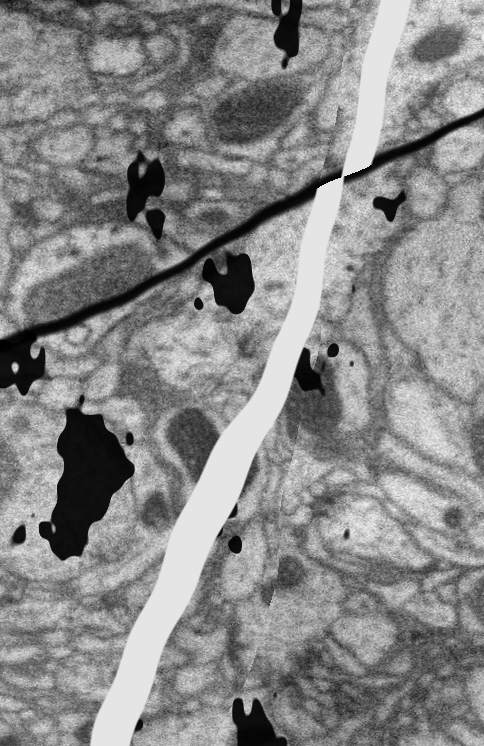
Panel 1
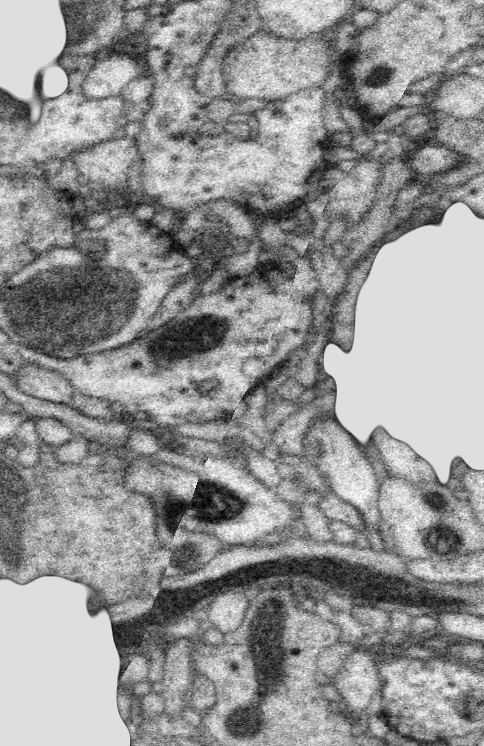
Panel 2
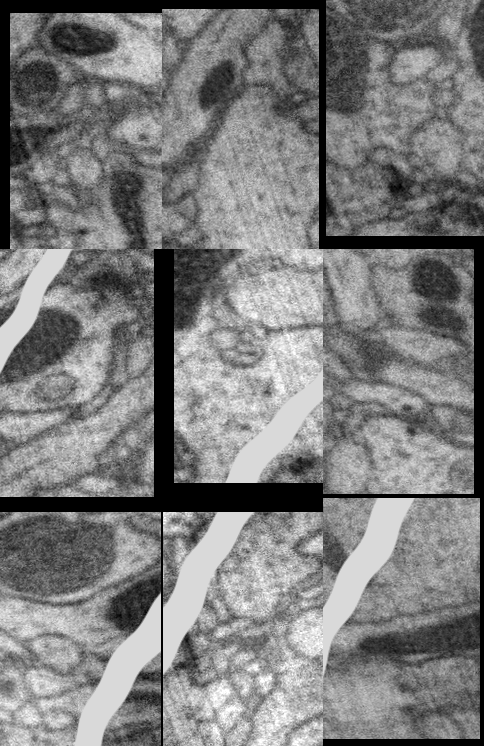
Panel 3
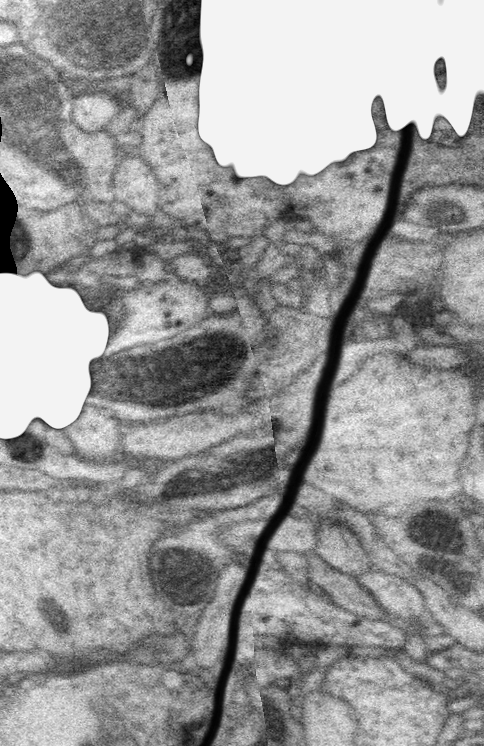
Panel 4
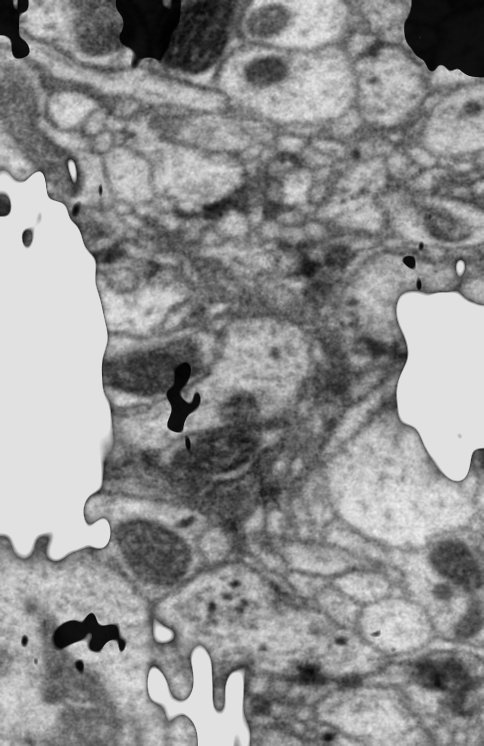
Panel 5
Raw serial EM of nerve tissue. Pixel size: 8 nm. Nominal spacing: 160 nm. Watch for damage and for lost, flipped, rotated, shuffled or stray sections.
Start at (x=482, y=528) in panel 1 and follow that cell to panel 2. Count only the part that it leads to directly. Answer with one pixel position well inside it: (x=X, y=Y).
(x=474, y=569)

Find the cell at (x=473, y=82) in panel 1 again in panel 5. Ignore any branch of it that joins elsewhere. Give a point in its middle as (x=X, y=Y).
(x=466, y=122)

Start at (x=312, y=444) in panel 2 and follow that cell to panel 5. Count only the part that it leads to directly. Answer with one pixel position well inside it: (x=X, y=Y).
(x=365, y=587)

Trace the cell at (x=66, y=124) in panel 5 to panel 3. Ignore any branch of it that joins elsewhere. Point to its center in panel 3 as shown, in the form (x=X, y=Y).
(x=411, y=64)

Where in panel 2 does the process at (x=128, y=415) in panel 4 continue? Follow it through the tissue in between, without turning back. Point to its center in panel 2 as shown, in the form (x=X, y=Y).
(x=251, y=317)

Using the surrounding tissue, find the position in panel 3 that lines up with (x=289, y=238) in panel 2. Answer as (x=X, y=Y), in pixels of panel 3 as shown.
(x=320, y=468)

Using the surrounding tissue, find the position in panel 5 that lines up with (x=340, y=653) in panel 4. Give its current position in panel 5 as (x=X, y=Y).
(x=354, y=669)

